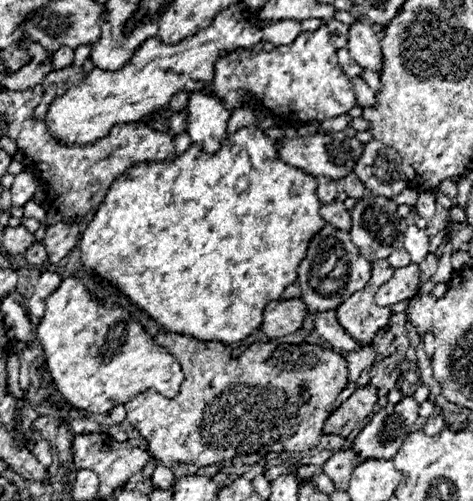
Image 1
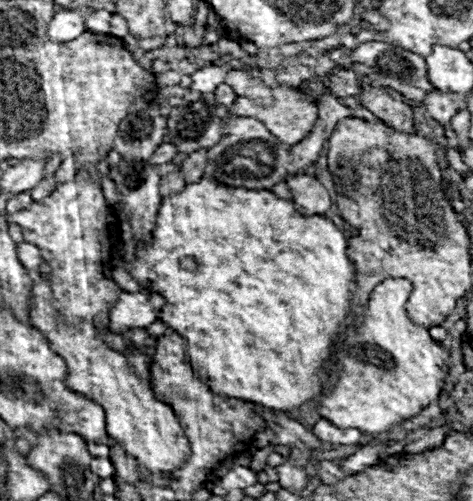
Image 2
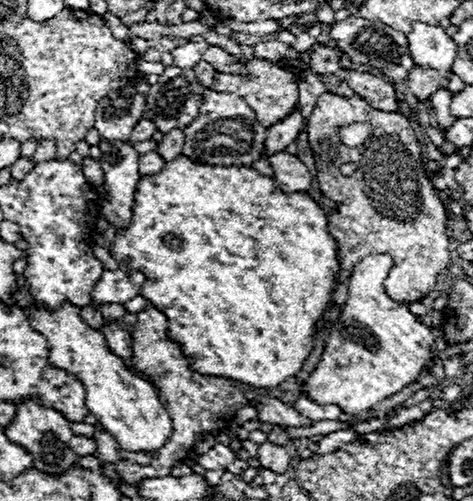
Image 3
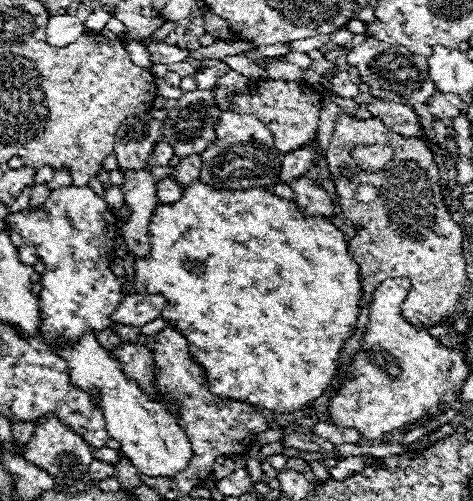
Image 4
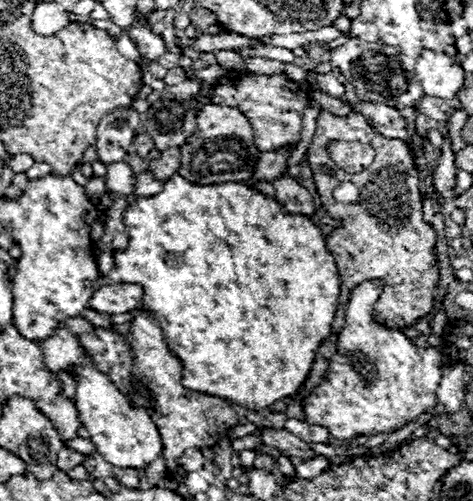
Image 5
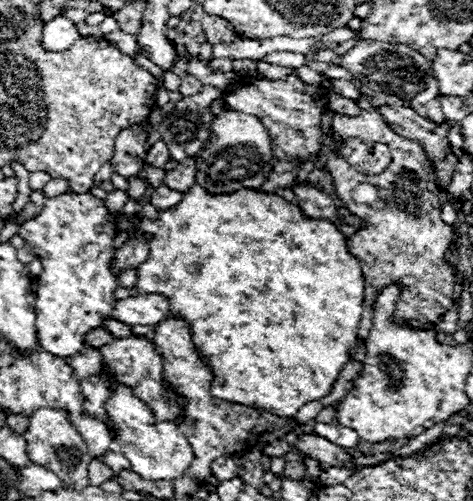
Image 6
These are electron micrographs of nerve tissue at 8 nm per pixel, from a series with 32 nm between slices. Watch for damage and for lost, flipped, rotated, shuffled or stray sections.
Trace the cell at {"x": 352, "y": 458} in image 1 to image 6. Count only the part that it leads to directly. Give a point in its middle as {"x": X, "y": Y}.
{"x": 453, "y": 108}

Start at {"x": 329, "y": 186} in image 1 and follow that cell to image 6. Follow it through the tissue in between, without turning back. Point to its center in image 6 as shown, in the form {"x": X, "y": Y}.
{"x": 164, "y": 198}

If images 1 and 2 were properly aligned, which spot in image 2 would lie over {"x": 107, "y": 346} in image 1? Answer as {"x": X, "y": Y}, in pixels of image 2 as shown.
{"x": 374, "y": 359}

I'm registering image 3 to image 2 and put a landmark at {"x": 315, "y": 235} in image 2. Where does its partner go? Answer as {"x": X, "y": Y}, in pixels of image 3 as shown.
{"x": 295, "y": 212}

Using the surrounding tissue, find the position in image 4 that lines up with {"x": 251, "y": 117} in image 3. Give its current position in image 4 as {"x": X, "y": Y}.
{"x": 271, "y": 140}

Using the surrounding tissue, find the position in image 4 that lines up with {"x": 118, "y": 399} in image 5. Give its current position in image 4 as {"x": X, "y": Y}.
{"x": 147, "y": 410}

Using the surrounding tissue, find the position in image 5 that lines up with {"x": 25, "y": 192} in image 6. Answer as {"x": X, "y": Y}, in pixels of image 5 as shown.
{"x": 6, "y": 177}

